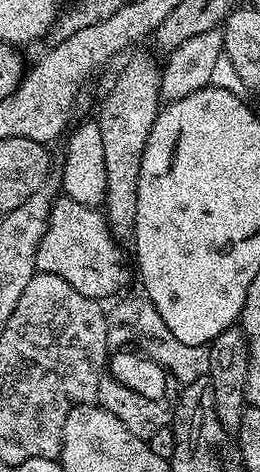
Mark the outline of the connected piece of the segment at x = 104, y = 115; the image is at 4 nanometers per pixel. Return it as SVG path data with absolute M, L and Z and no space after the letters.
M147 52L133 55L121 67L109 96L101 103L101 112L95 115L99 133L103 133L103 157L107 160L107 193L103 214L118 240L125 241L133 234L133 222L137 212L139 169L143 161L143 149L147 149L147 137L151 137L151 125L155 125L157 113L163 106L161 97L162 64L156 63Z

